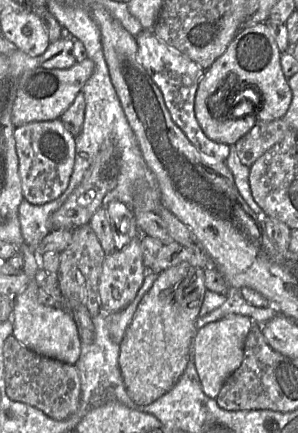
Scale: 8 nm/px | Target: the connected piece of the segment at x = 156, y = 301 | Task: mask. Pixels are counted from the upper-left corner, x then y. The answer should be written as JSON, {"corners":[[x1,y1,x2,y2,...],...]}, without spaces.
{"corners":[[181,263,158,274,140,301,120,342,118,360,126,391,136,404,152,403,169,391,183,374,206,290,204,270]]}

